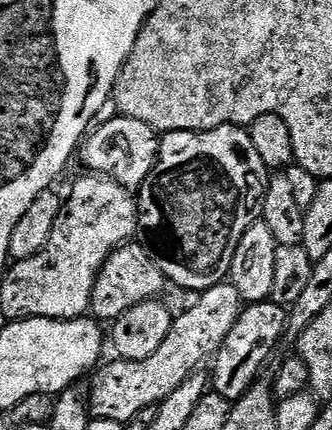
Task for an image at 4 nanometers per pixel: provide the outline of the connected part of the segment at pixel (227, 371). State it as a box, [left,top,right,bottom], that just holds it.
[212,301,287,401]

